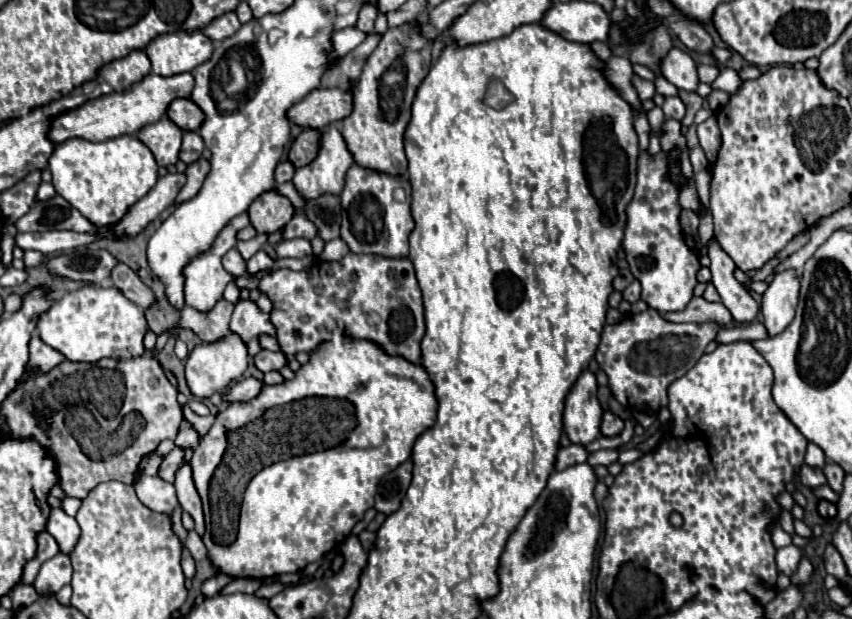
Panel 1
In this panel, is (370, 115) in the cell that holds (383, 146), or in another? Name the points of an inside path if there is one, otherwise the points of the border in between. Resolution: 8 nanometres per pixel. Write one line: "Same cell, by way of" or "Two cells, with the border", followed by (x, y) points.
Same cell, by way of (371, 132)

